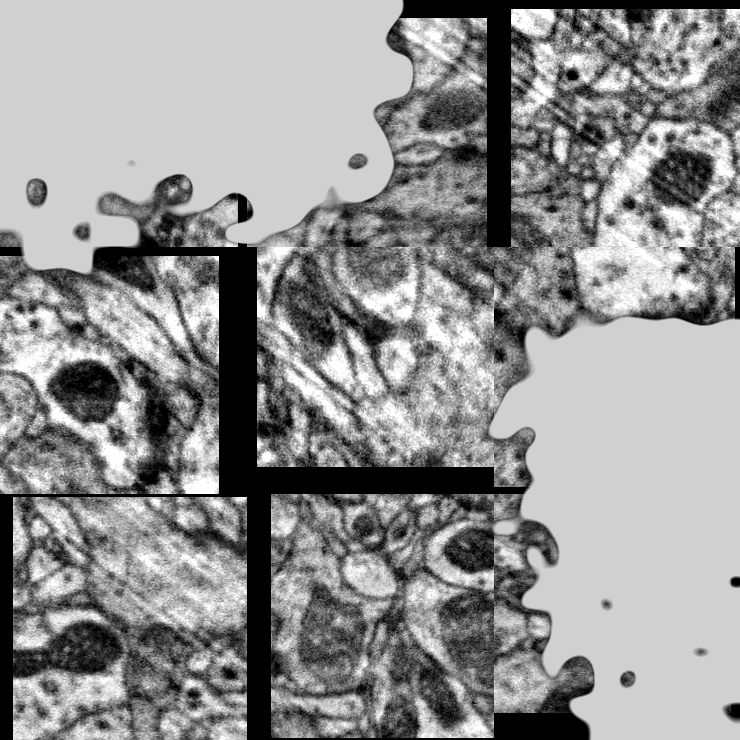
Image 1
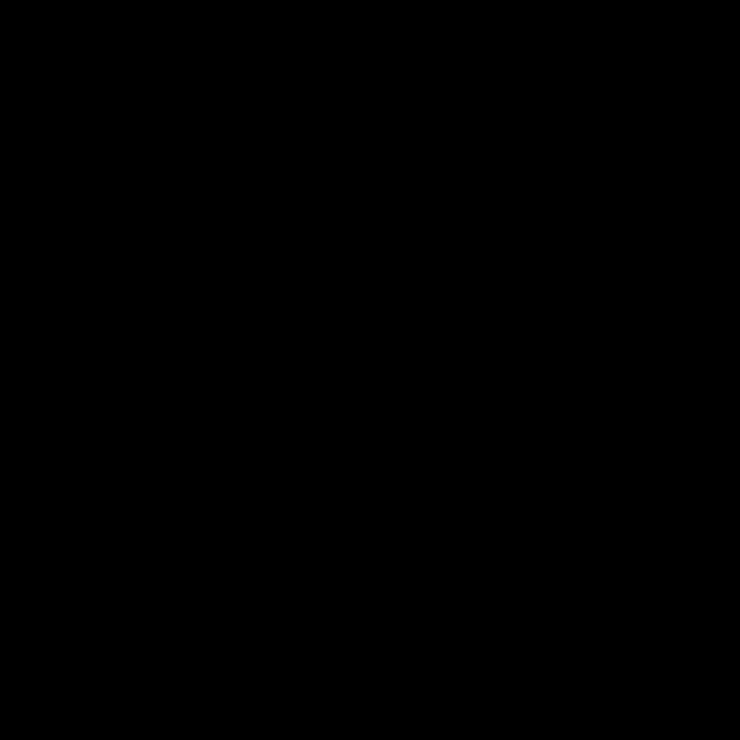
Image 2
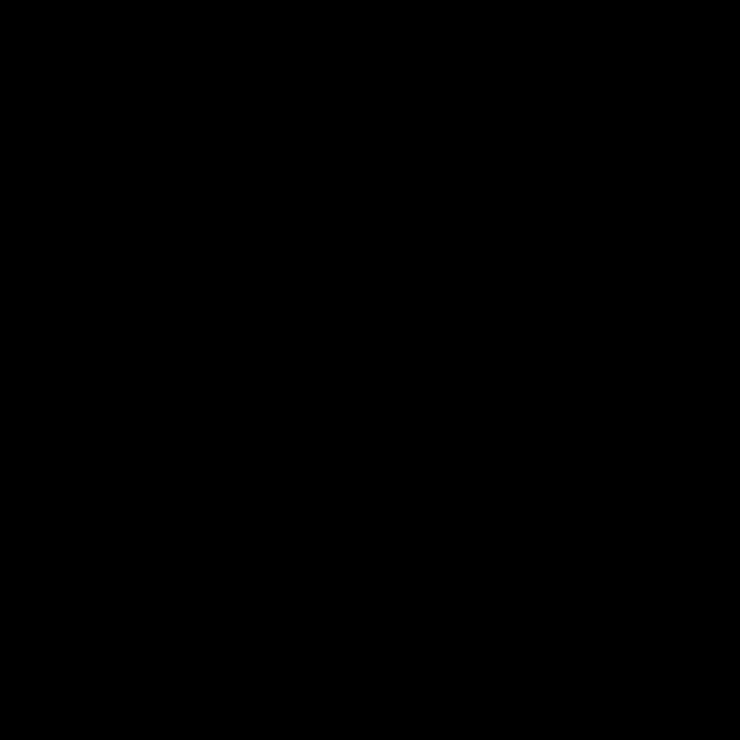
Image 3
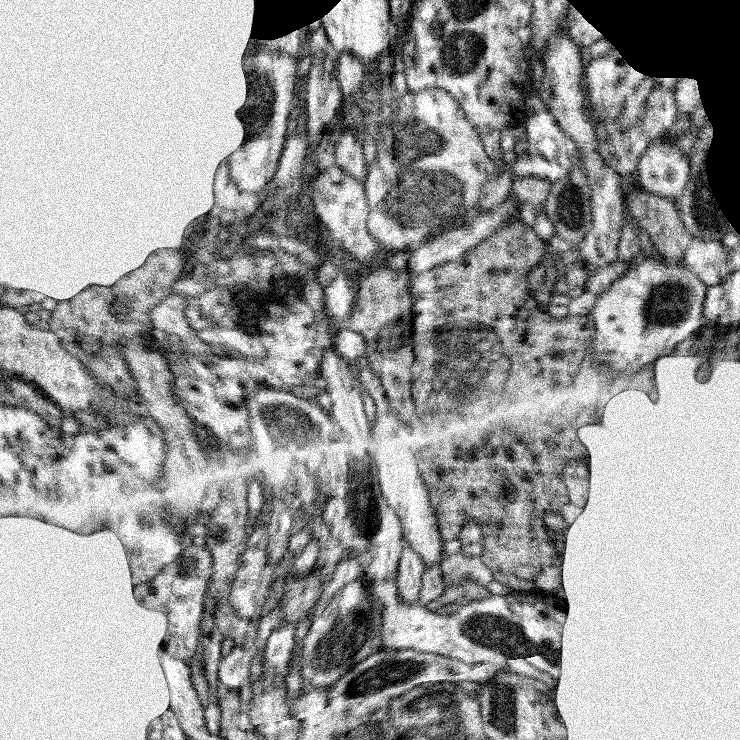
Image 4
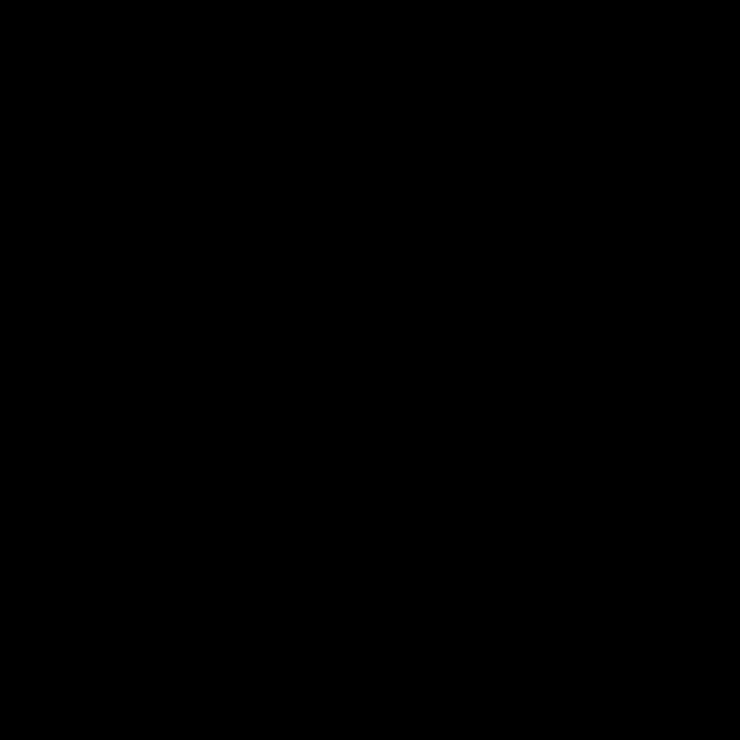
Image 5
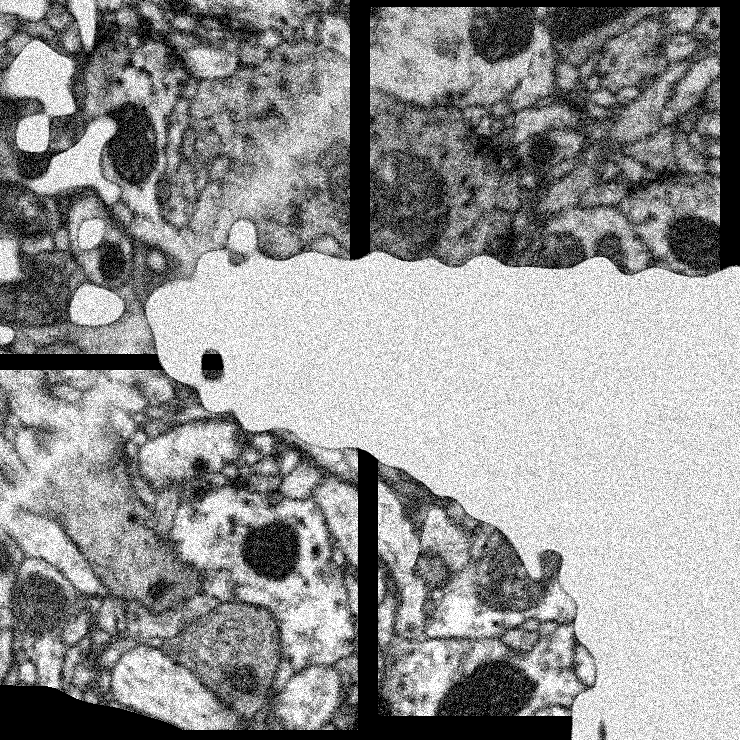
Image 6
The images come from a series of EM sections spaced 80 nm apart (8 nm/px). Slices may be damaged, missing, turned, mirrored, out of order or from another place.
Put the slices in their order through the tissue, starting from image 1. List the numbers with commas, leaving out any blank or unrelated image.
1, 6, 4

